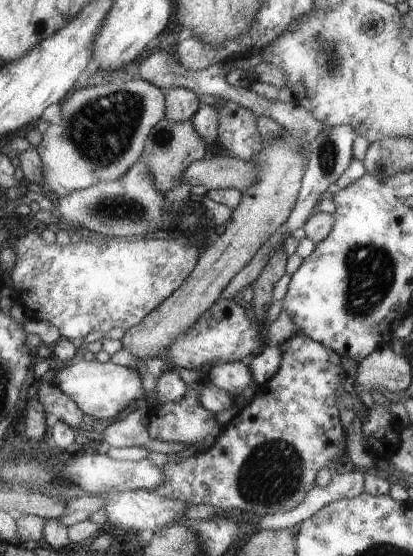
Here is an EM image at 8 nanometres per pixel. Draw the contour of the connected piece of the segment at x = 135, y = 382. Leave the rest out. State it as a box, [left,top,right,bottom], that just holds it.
[51,359,142,427]

